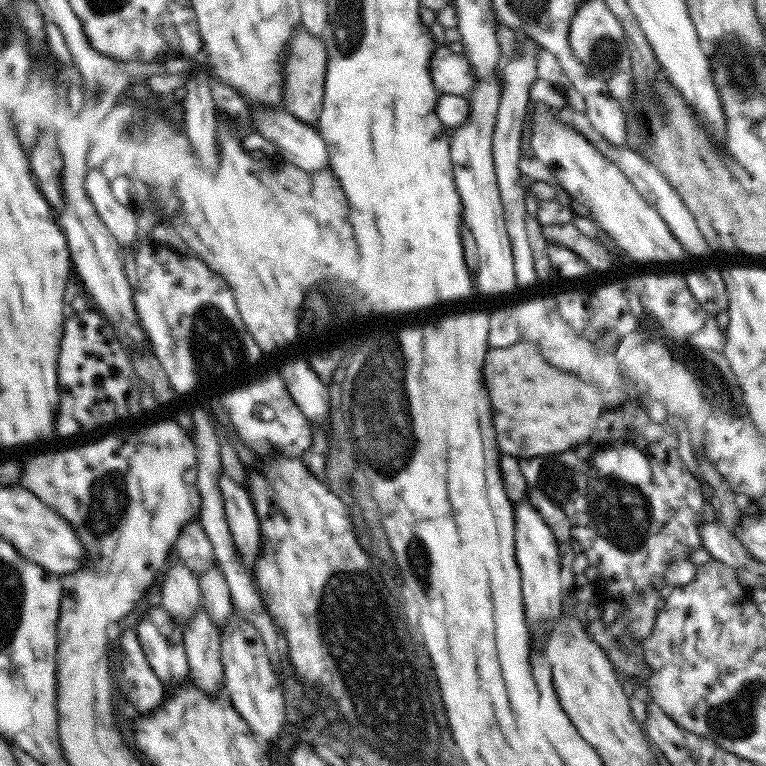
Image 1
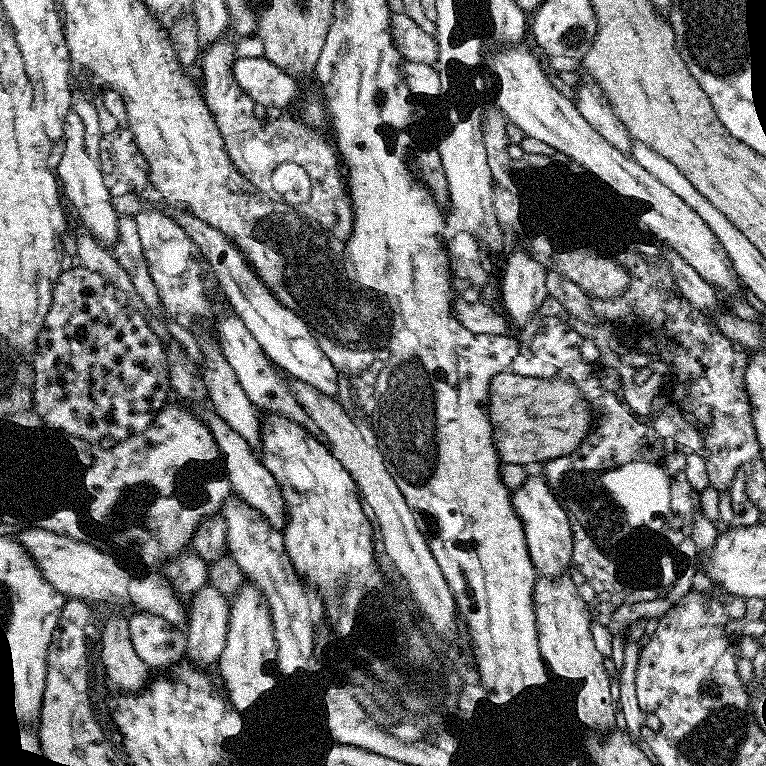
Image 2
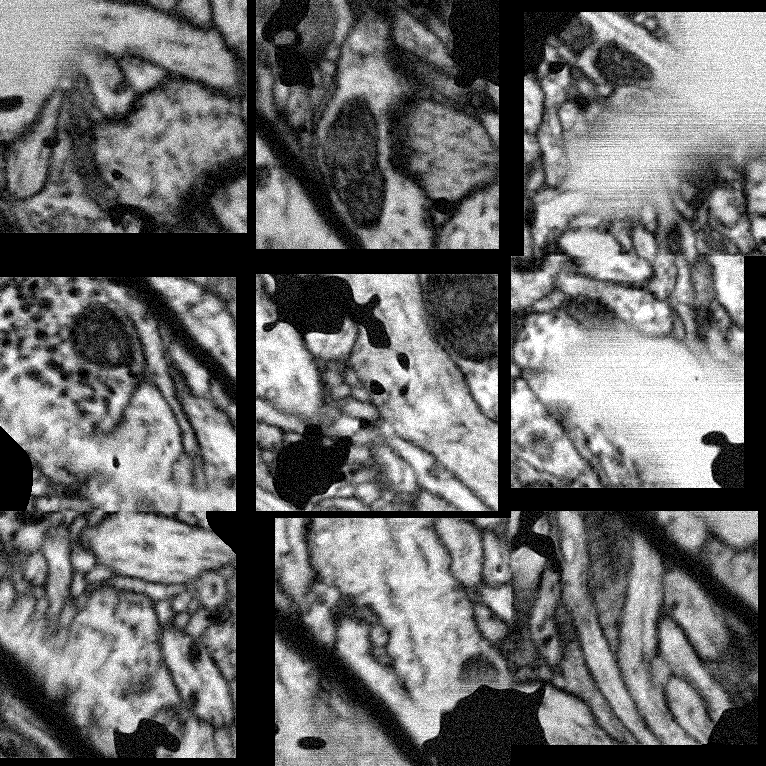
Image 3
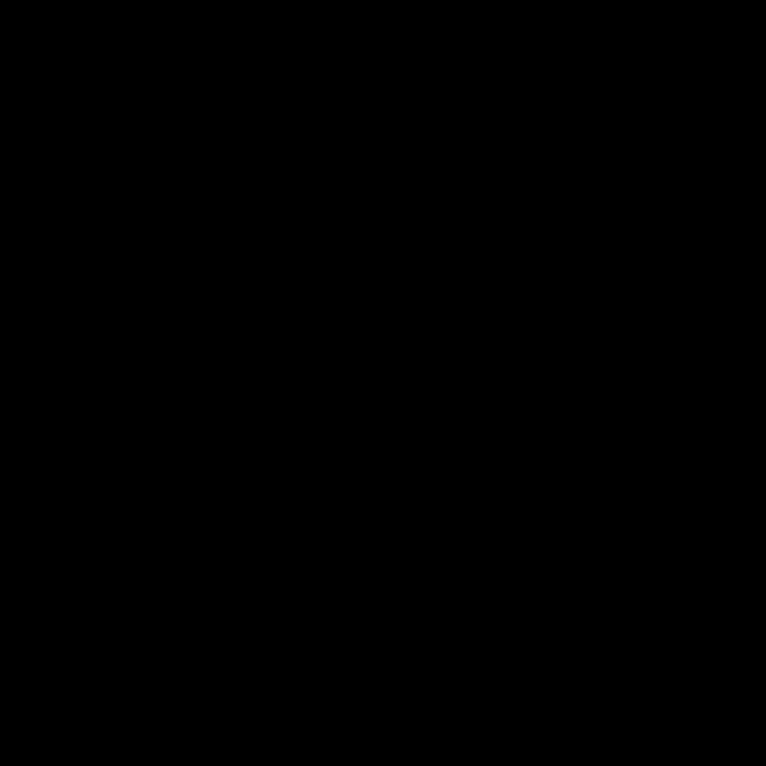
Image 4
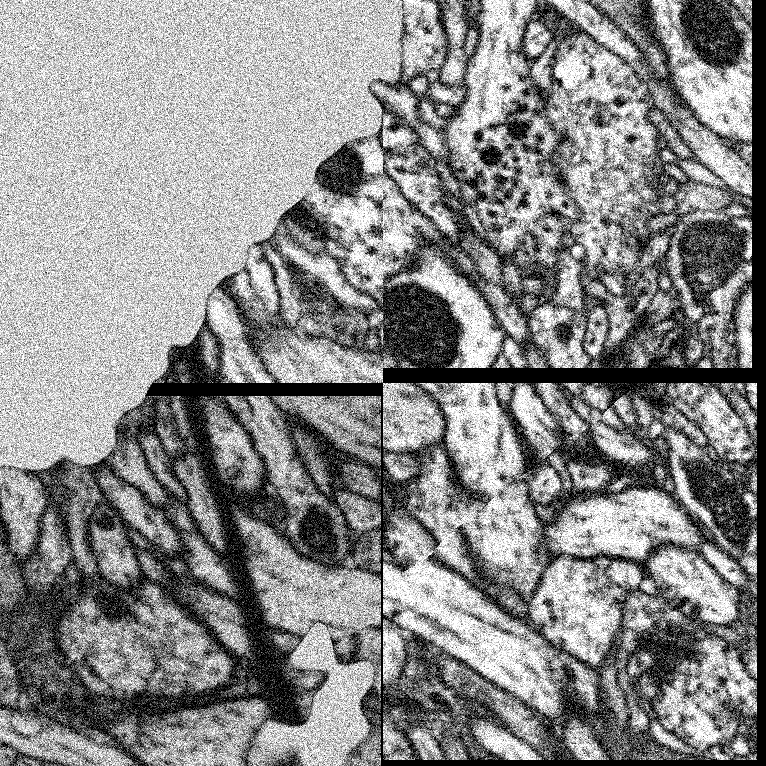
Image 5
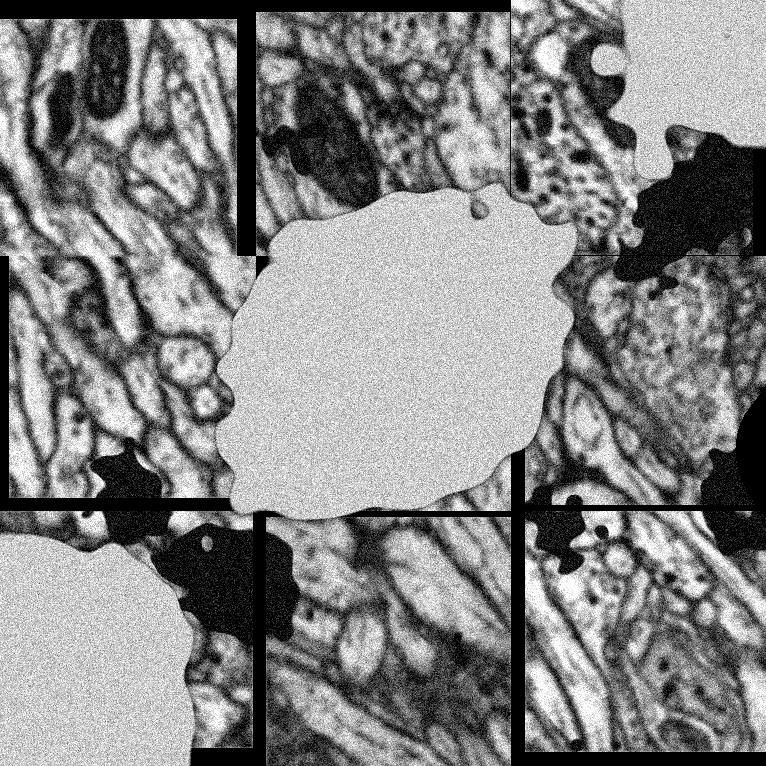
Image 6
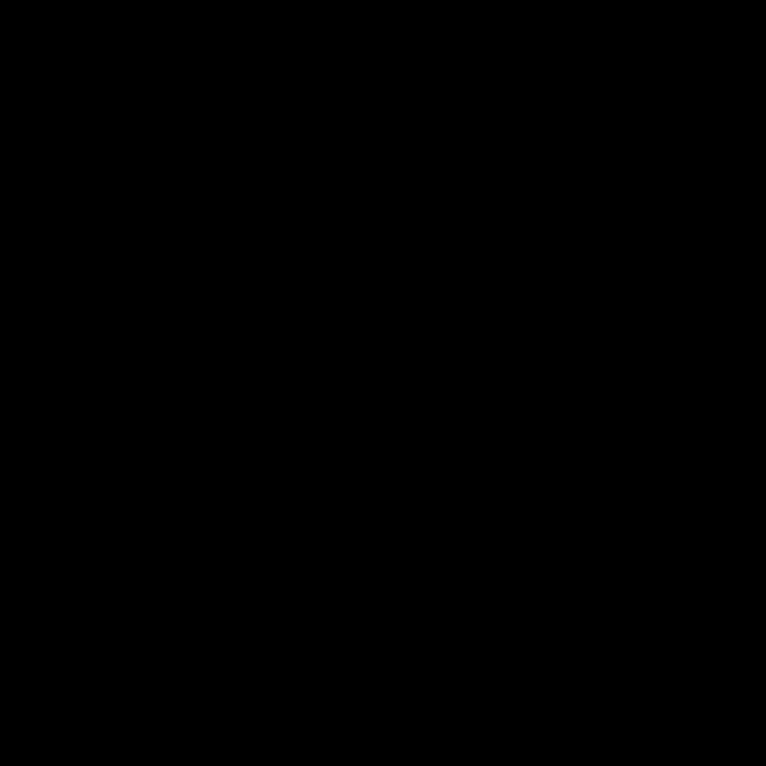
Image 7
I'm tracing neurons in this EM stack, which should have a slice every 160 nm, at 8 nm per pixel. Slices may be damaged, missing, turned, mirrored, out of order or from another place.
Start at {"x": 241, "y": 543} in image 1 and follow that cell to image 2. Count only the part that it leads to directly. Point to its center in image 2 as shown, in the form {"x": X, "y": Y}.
{"x": 255, "y": 484}

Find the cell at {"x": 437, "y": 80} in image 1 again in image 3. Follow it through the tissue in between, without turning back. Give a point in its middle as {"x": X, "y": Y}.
{"x": 606, "y": 262}

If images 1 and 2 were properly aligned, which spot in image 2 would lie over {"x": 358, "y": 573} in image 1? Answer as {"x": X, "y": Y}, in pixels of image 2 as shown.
{"x": 389, "y": 573}

